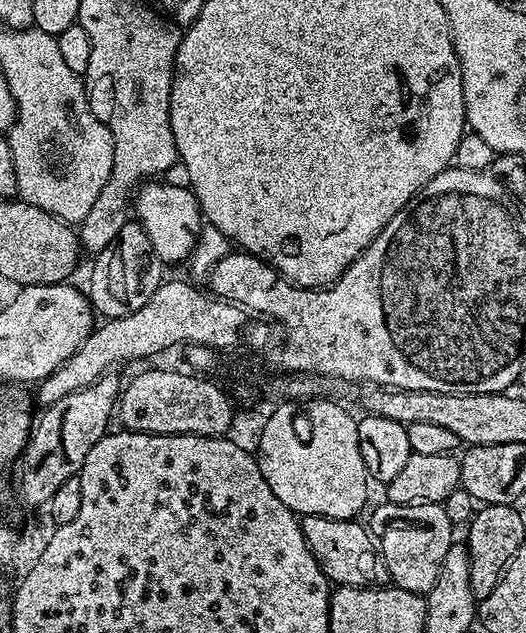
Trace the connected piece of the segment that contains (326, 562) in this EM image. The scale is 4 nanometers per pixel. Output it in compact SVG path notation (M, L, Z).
M311 516L302 523L302 527L312 556L319 561L319 566L328 582L336 587L371 588L382 583L379 582L382 578L388 577L387 566L379 556L376 543L373 538L371 542L366 528L359 523L359 520L336 520Z

